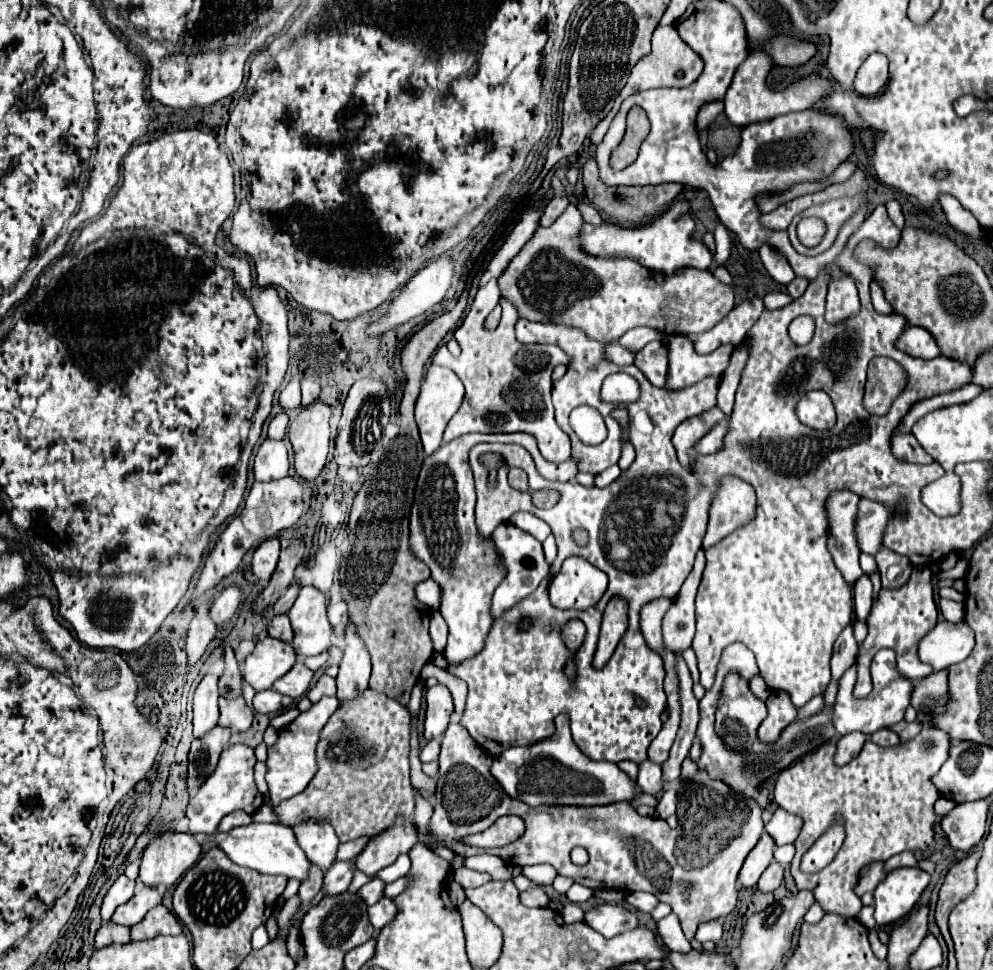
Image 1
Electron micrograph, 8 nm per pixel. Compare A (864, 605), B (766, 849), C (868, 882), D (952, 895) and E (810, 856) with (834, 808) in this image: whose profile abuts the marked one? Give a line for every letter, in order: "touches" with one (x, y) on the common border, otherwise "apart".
A: apart
B: apart
C: touches (858, 874)
D: apart
E: touches (816, 840)

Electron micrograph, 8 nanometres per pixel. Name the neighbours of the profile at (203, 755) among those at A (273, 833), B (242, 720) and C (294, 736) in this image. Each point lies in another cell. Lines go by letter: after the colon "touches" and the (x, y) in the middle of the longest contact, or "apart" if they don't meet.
A: apart
B: touches (225, 727)
C: apart

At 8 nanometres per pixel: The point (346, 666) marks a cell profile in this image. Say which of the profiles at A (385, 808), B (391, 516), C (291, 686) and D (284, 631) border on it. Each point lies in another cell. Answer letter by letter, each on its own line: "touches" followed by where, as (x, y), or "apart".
A: touches (354, 698)
B: touches (366, 649)
C: apart
D: apart

